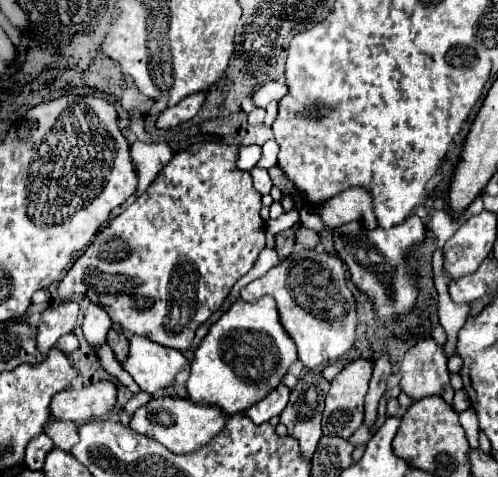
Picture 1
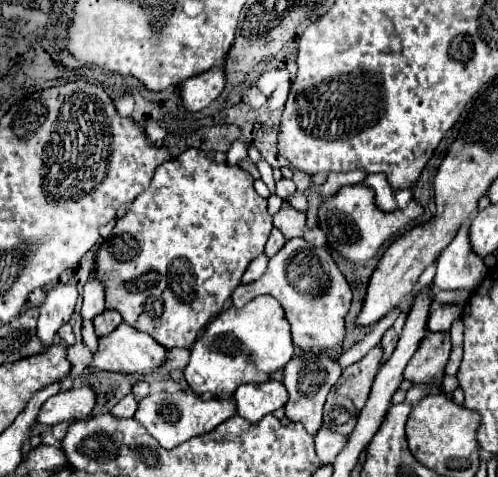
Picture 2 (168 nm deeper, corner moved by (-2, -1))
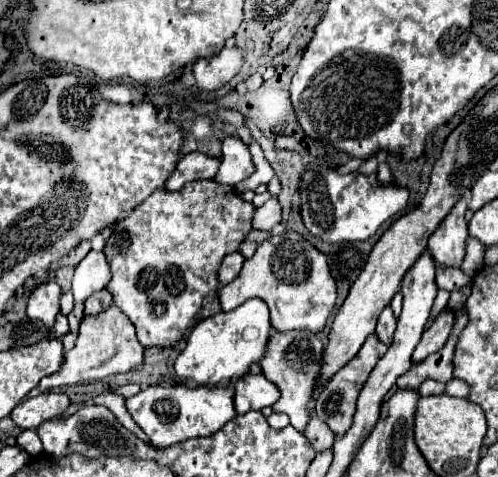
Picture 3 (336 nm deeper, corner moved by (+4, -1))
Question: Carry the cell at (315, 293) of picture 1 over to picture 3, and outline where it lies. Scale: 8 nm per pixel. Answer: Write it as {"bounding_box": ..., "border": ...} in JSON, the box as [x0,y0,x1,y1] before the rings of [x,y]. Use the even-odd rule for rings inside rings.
{"bounding_box":[220,231,336,333],"border":[[[296,231],[272,235],[260,243],[250,259],[244,261],[238,277],[220,291],[220,305],[224,311],[236,309],[250,297],[262,299],[272,315],[272,327],[278,331],[308,329],[318,333],[324,329],[330,311],[336,303],[336,283],[328,271],[328,261],[310,241]]]}

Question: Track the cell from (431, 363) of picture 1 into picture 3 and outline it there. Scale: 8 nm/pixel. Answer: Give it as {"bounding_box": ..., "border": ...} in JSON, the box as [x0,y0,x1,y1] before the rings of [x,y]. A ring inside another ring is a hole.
{"bounding_box":[412,309,454,363],"border":[[[444,309],[444,311],[436,317],[436,321],[424,331],[420,343],[416,345],[414,355],[412,355],[414,363],[426,359],[428,355],[432,355],[432,353],[436,353],[438,349],[444,347],[444,343],[448,341],[448,335],[450,335],[450,331],[452,331],[452,325],[454,325],[454,313],[452,313],[450,309]]]}

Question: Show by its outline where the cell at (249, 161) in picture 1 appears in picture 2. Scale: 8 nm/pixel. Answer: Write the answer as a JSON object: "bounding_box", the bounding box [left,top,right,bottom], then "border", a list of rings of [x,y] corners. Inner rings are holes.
{"bounding_box":[226,141,248,165],"border":[[[234,141],[232,147],[228,149],[228,155],[226,155],[226,163],[228,165],[236,165],[238,159],[246,159],[248,157],[248,143],[244,141]]]}

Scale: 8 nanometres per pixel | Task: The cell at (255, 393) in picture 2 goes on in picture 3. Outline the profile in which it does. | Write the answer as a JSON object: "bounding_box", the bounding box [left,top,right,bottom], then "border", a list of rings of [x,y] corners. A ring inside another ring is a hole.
{"bounding_box":[234,373,280,415],"border":[[[246,373],[236,381],[234,391],[234,407],[238,415],[244,415],[248,411],[260,411],[268,405],[274,405],[280,395],[278,387],[274,387],[274,383],[270,383],[262,373]]]}

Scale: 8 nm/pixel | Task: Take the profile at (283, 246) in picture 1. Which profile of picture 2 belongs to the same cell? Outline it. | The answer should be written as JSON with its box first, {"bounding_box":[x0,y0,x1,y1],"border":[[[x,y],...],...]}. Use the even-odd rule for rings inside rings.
{"bounding_box":[264,227,286,257],"border":[[[274,227],[274,229],[272,229],[272,233],[270,233],[270,239],[268,239],[268,243],[266,243],[264,253],[266,253],[268,257],[274,257],[274,255],[284,247],[284,243],[286,243],[286,239],[284,239],[282,231]]]}

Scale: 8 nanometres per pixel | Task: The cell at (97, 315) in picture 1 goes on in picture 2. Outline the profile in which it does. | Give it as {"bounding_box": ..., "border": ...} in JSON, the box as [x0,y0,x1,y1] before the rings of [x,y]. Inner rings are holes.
{"bounding_box":[82,275,104,319],"border":[[[90,275],[88,283],[84,285],[84,303],[82,303],[82,317],[84,319],[94,319],[96,315],[104,313],[104,289],[102,289],[102,283]]]}

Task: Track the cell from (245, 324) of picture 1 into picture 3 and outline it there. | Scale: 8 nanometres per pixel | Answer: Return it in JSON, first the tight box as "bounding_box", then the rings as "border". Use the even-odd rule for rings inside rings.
{"bounding_box":[176,299,270,385],"border":[[[248,299],[234,311],[218,311],[194,325],[188,335],[186,349],[176,359],[176,375],[180,379],[192,379],[198,385],[222,385],[232,383],[248,373],[252,363],[258,363],[270,337],[270,313],[260,299]]]}

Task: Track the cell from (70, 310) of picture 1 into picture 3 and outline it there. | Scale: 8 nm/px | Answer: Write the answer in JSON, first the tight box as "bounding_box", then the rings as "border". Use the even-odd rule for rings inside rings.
{"bounding_box":[26,281,62,329],"border":[[[54,281],[38,285],[28,299],[28,311],[26,313],[30,315],[30,319],[44,321],[46,327],[50,329],[54,325],[58,311],[60,311],[60,303],[58,303],[60,295],[62,295],[62,289]]]}

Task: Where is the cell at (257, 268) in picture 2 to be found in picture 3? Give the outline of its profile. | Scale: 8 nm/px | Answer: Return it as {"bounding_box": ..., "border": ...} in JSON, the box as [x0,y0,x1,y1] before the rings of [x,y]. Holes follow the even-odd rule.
{"bounding_box":[218,253,244,285],"border":[[[230,253],[230,255],[226,255],[226,257],[222,259],[220,267],[218,267],[218,283],[220,283],[220,285],[230,283],[232,277],[238,275],[238,269],[242,269],[242,267],[240,267],[242,261],[244,261],[244,257],[242,257],[240,253]]]}

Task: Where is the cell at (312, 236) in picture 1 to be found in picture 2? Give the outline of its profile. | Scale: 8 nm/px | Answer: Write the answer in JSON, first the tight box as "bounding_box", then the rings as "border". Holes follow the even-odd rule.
{"bounding_box":[274,205,306,239],"border":[[[282,205],[282,209],[274,215],[274,227],[278,227],[286,239],[304,237],[306,215],[302,211],[296,211],[290,205]]]}

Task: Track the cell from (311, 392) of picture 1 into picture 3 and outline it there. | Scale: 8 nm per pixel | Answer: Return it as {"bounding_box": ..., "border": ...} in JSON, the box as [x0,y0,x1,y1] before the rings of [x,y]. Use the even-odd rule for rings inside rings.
{"bounding_box":[260,331,324,431],"border":[[[286,331],[286,333],[272,333],[266,345],[266,353],[260,359],[260,367],[266,379],[270,379],[282,393],[282,397],[272,405],[274,411],[286,413],[290,417],[290,425],[298,431],[304,431],[310,415],[308,415],[308,403],[318,393],[316,377],[320,371],[320,357],[322,357],[324,343],[316,333],[310,331]]]}

